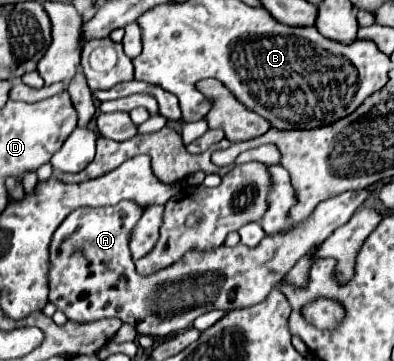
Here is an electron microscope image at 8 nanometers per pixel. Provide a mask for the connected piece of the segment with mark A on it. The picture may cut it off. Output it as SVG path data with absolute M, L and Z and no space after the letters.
M372 188L344 192L316 206L312 216L288 234L266 236L256 248L238 244L236 248L220 246L212 254L186 254L176 262L178 266L168 266L168 270L160 270L160 274L152 274L150 278L136 274L128 250L128 234L140 220L142 208L128 200L106 208L84 206L68 214L52 236L48 300L70 320L92 322L114 316L132 324L138 334L152 338L178 334L190 328L198 316L214 308L232 310L262 302L300 256L324 242L332 230L344 226L372 194Z

